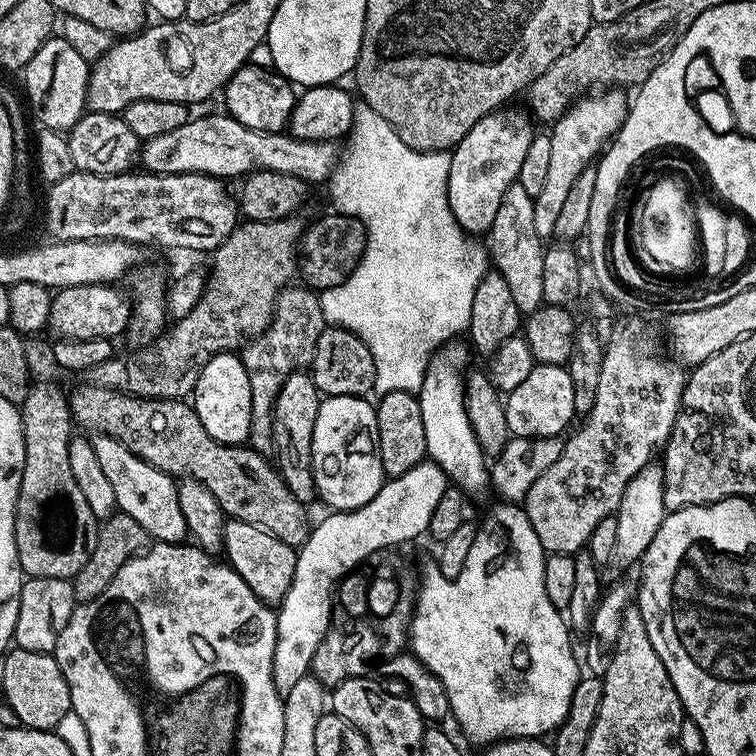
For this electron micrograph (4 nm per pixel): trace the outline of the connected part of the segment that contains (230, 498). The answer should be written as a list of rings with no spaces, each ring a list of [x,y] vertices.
[[[85,382],[76,393],[71,394],[70,407],[73,421],[79,427],[81,424],[85,428],[81,428],[85,433],[114,438],[122,442],[122,446],[138,454],[138,458],[150,462],[167,476],[196,480],[202,486],[206,486],[206,490],[210,490],[210,494],[218,498],[225,517],[250,522],[250,526],[258,526],[274,534],[274,538],[286,542],[286,546],[294,549],[299,549],[300,545],[306,542],[310,531],[309,509],[301,504],[298,498],[294,498],[294,494],[290,494],[290,490],[284,485],[284,479],[270,463],[269,457],[251,446],[223,444],[210,438],[210,434],[206,434],[206,426],[198,422],[198,414],[191,403],[183,399],[150,400],[143,396],[130,396],[126,392],[115,392],[113,388],[103,388]]]

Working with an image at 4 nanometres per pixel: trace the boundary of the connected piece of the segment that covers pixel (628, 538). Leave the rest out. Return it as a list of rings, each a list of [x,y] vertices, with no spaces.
[[[653,462],[638,473],[626,486],[619,512],[615,513],[618,522],[618,542],[614,542],[614,554],[609,563],[600,568],[600,578],[605,585],[621,579],[620,568],[628,568],[643,557],[645,550],[654,542],[658,526],[662,526],[666,509],[664,507],[664,470],[659,463]]]

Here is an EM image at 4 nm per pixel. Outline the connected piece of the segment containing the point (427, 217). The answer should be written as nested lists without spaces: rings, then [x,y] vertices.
[[[367,106],[357,107],[356,117],[352,123],[352,131],[348,133],[346,143],[348,143],[348,149],[345,152],[343,149],[337,166],[330,177],[332,204],[336,207],[333,209],[337,213],[353,216],[362,221],[368,235],[368,241],[366,242],[366,250],[362,254],[358,266],[350,274],[350,278],[346,278],[346,282],[342,282],[338,286],[325,288],[319,293],[324,322],[328,326],[350,330],[370,350],[370,354],[374,358],[374,370],[376,371],[374,388],[377,393],[410,392],[416,394],[420,391],[424,375],[428,369],[428,361],[433,353],[445,342],[455,341],[459,337],[456,336],[459,332],[460,335],[467,333],[468,323],[470,322],[470,310],[474,306],[474,290],[478,290],[478,282],[482,282],[485,272],[489,271],[490,253],[483,243],[475,244],[472,241],[475,239],[469,238],[466,235],[464,229],[461,228],[450,210],[448,175],[450,174],[450,162],[452,161],[451,151],[419,152],[410,146],[406,146],[406,142],[402,142],[402,138],[398,138],[396,129],[390,126],[390,122],[386,122],[386,118],[382,118],[373,108]]]

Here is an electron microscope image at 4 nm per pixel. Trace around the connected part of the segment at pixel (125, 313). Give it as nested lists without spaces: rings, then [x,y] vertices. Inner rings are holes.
[[[87,284],[61,288],[52,297],[47,331],[56,340],[85,340],[106,338],[115,341],[133,323],[134,308],[112,284]]]

